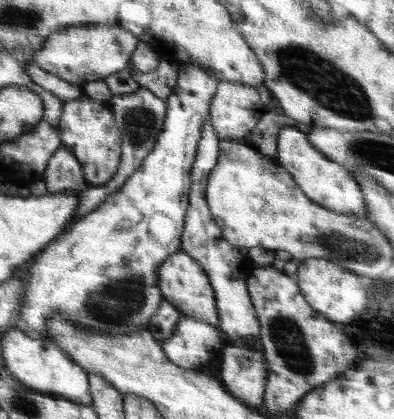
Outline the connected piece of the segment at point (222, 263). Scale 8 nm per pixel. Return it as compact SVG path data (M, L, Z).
M205 120L203 136L196 151L194 167L191 171L190 208L187 211L185 228L182 234L182 250L194 257L203 267L203 271L210 277L216 296L218 317L221 318L218 328L225 339L241 338L245 340L254 351L262 348L259 341L262 325L255 313L254 302L248 292L247 278L254 268L248 256L243 256L238 247L223 238L222 229L216 226L214 216L210 216L210 206L207 204L207 183L211 173L218 166L218 133Z

